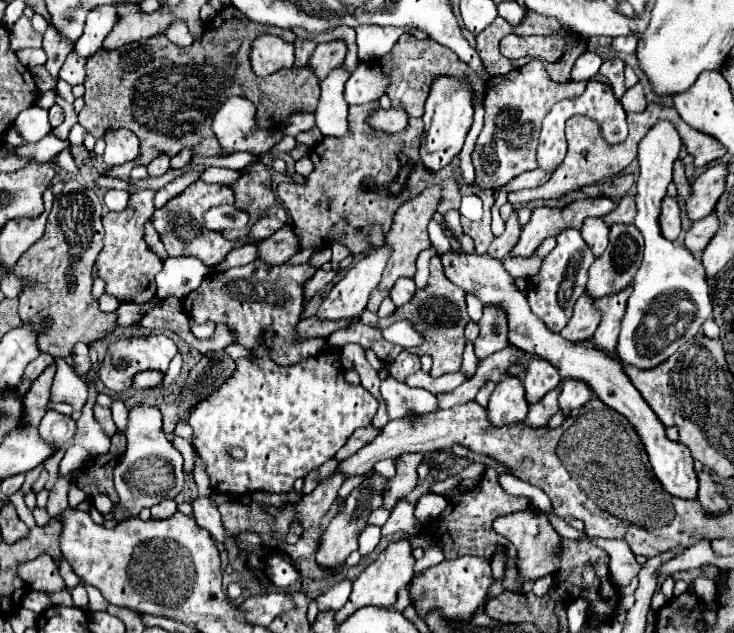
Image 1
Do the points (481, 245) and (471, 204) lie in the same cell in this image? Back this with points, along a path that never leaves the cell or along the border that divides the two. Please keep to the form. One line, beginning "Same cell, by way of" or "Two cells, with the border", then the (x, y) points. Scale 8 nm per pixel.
Two cells, with the border (461, 217), (466, 217), (473, 221), (482, 220), (484, 215), (483, 200), (481, 199), (480, 195), (482, 191)

